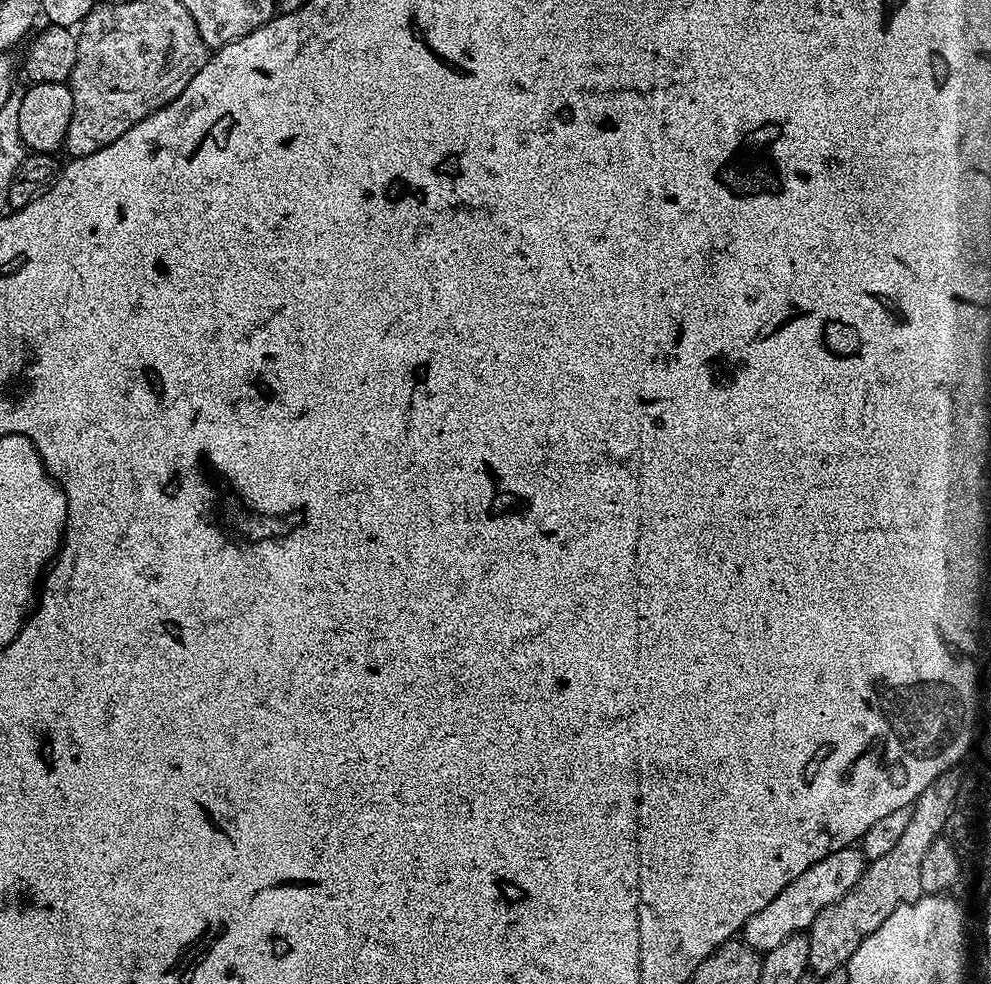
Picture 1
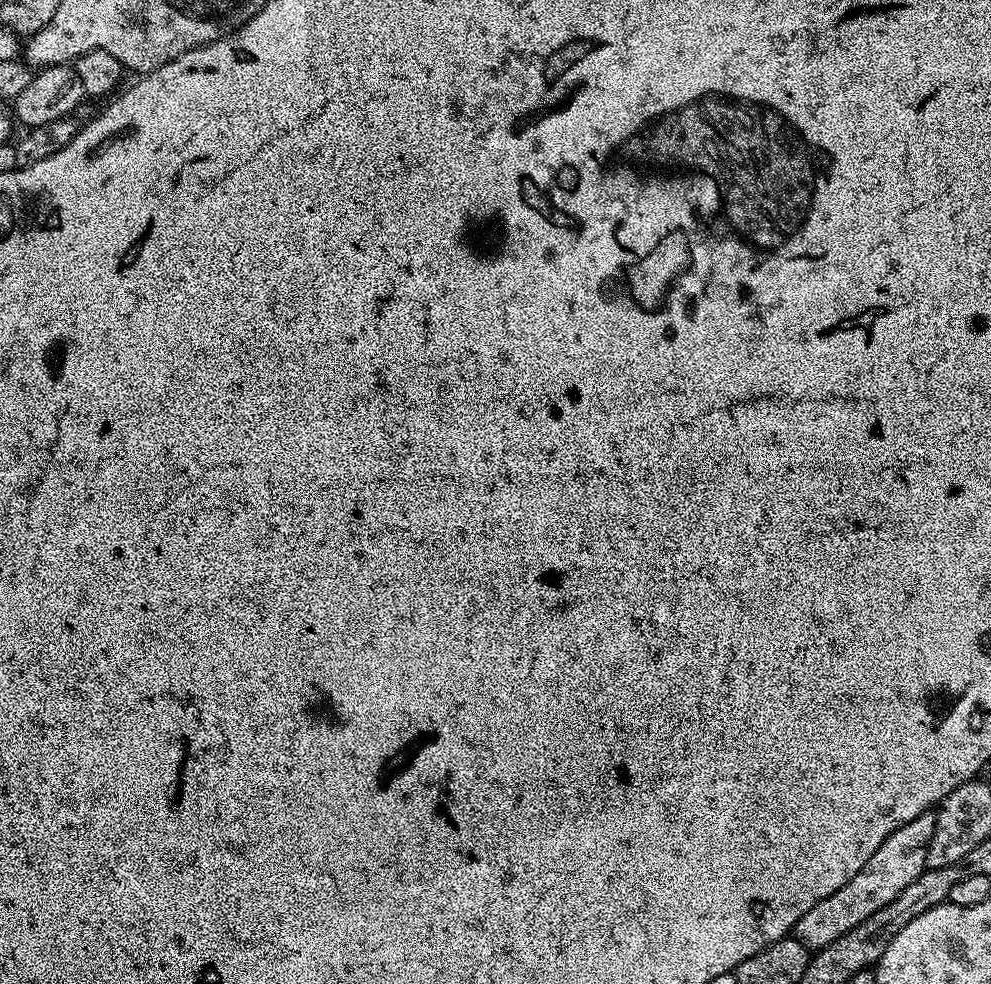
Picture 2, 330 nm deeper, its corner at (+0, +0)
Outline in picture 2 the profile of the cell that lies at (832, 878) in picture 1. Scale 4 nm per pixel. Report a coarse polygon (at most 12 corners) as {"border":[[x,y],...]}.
{"border":[[936,814],[894,830],[842,890],[798,918],[795,939],[830,946],[928,867]]}

